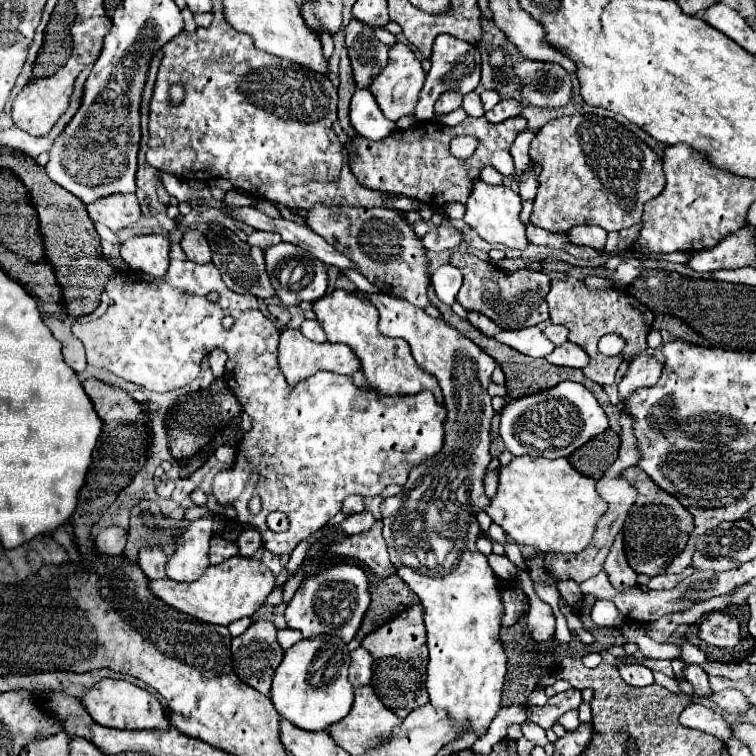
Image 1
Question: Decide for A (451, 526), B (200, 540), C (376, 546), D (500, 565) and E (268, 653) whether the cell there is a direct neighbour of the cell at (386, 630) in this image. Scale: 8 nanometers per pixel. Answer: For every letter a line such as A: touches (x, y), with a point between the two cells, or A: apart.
A: touches (427, 650)
B: apart
C: apart
D: apart
E: apart

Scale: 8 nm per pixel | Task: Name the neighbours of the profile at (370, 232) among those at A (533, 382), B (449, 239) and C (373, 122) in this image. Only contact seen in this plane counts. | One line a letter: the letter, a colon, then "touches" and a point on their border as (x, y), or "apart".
A: touches (428, 296)
B: touches (423, 244)
C: apart

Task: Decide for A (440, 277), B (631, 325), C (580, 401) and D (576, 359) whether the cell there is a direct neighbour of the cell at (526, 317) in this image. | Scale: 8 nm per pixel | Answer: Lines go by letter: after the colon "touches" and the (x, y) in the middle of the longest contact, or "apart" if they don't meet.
A: touches (462, 278)
B: touches (546, 300)
C: apart
D: apart

